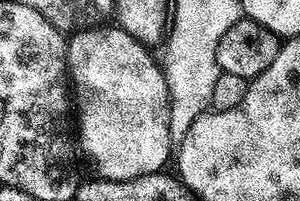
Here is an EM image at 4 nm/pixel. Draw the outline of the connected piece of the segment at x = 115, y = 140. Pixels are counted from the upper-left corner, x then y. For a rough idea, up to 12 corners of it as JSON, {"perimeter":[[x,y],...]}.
{"perimeter":[[119,26],[67,37],[78,143],[133,180],[174,152],[149,45]]}

